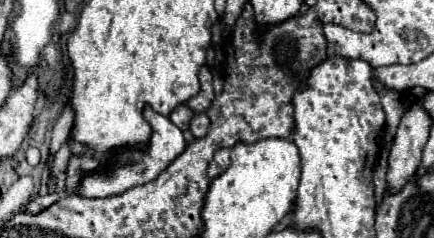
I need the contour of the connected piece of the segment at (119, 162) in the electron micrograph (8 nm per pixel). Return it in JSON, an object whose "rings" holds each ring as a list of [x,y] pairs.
{"rings":[[[146,108],[144,110],[144,118],[152,126],[152,138],[150,138],[146,150],[142,150],[142,152],[138,148],[120,150],[118,154],[112,156],[110,166],[104,168],[104,170],[110,170],[110,172],[106,172],[106,174],[104,172],[98,172],[98,176],[86,176],[86,180],[82,180],[82,188],[78,188],[78,192],[74,192],[74,194],[86,196],[86,198],[106,198],[106,196],[122,194],[128,188],[134,188],[134,186],[152,182],[162,170],[168,168],[168,164],[176,156],[180,156],[184,152],[186,140],[182,136],[182,130],[176,124],[172,124],[172,120],[168,116],[162,116],[162,114],[154,112],[152,108]]]}

